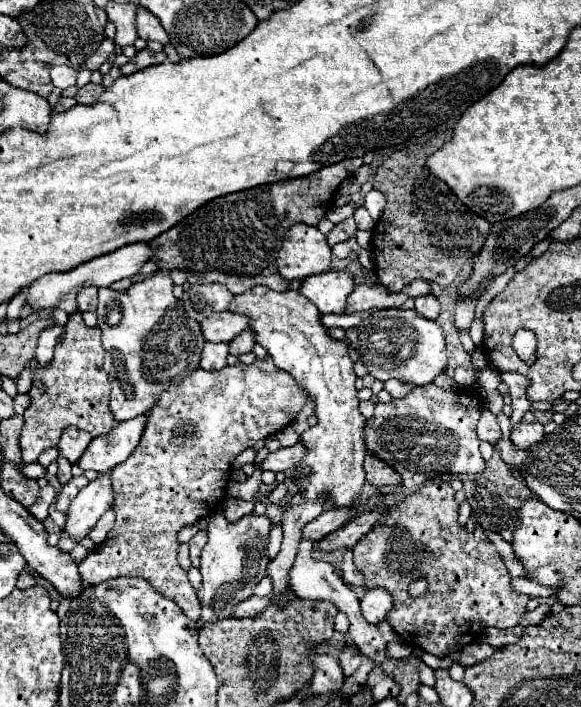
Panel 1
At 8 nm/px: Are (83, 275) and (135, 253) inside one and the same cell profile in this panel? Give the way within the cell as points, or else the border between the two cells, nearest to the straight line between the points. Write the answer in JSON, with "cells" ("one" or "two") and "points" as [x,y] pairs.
{"cells":"one","points":[[111,272]]}

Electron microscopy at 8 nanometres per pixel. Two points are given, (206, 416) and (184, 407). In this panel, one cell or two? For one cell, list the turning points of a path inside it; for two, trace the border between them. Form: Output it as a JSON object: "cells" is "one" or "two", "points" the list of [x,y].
{"cells":"one","points":[[185,411]]}

